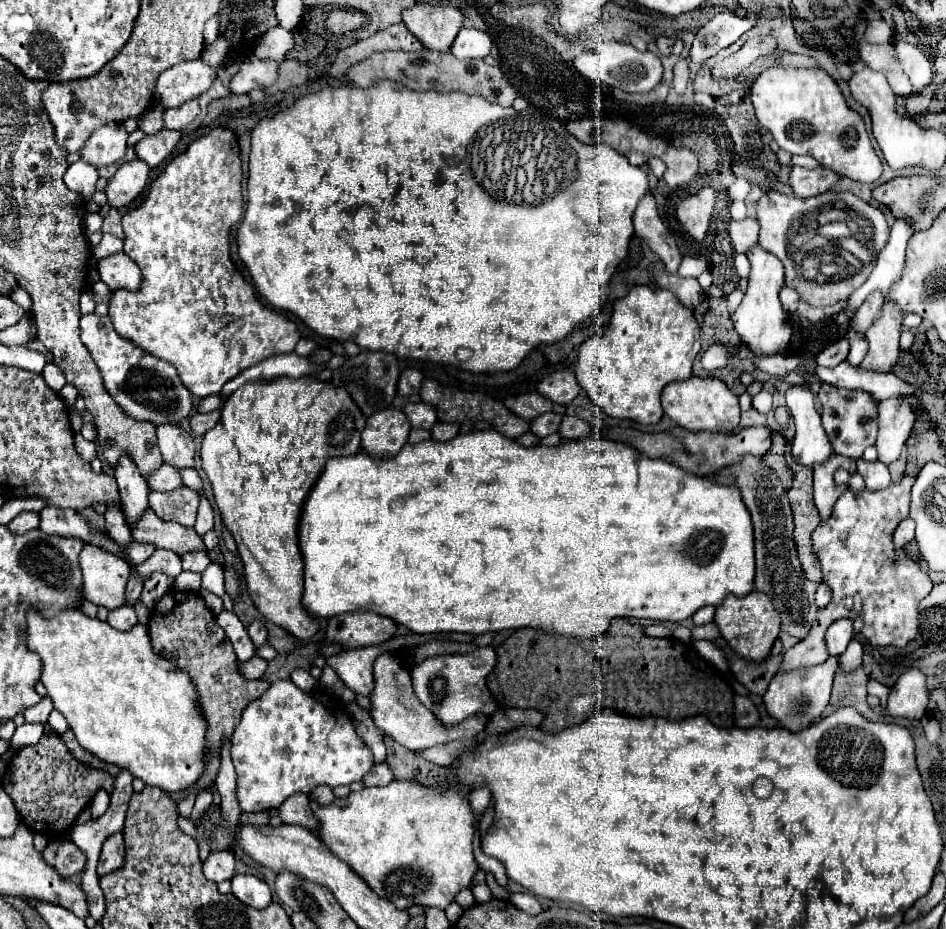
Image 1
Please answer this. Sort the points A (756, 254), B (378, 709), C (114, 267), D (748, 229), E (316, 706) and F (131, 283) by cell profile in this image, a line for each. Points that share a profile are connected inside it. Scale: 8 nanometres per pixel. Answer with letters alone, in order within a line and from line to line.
A
B
C F
D
E

